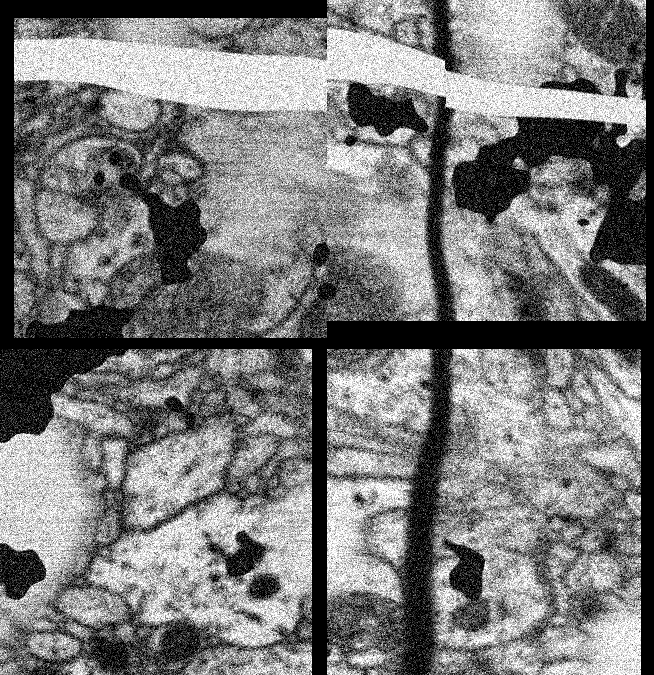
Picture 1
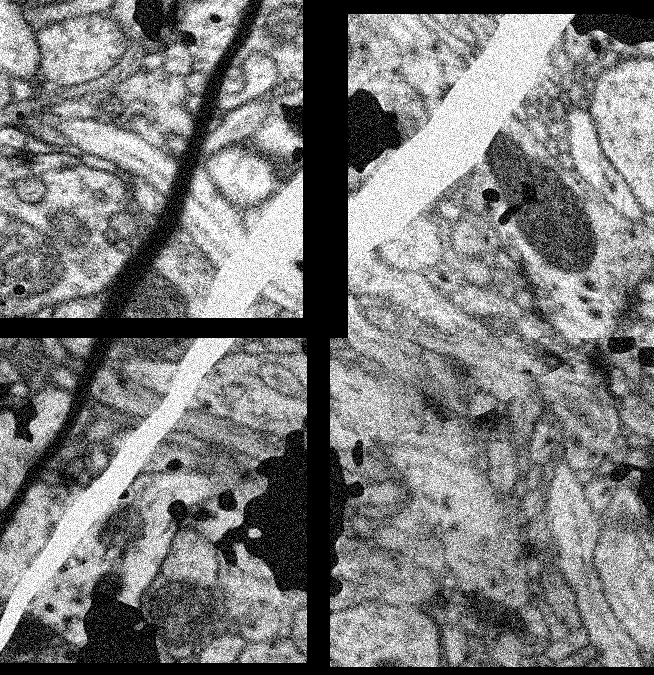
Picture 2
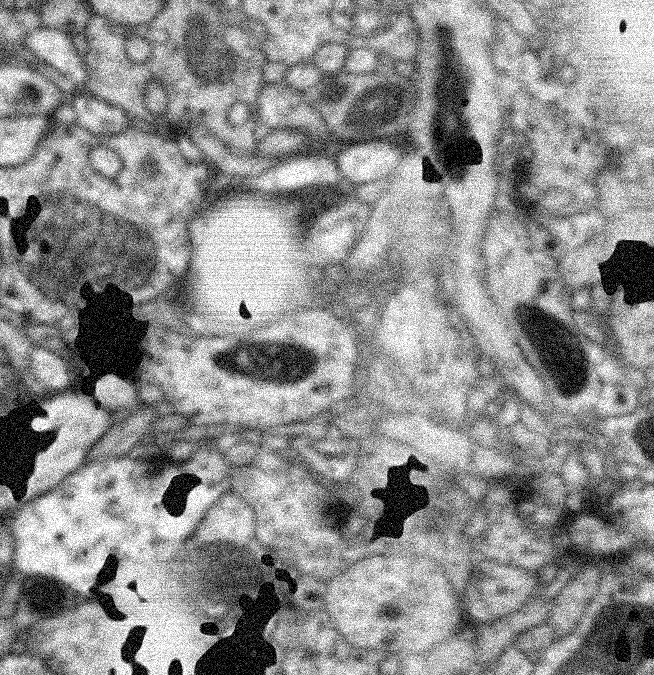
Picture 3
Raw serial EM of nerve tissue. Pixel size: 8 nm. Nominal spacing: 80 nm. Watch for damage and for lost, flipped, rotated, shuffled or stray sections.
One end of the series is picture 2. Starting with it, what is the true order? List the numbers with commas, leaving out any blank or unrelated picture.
2, 1, 3

